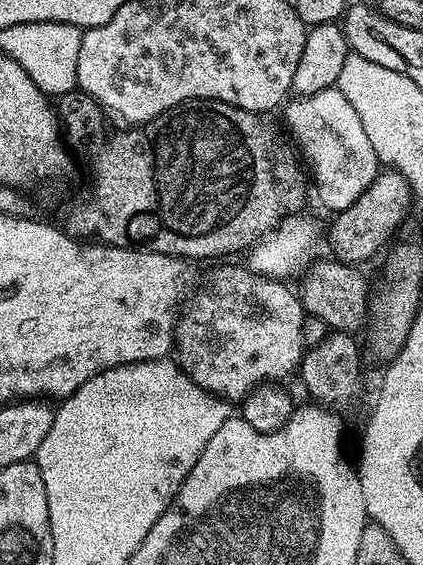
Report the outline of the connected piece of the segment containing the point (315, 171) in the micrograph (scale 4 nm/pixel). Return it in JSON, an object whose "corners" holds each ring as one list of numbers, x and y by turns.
{"corners":[[338,88,299,96,294,100,296,102,286,103,287,126,291,129,293,142,295,137,297,150,299,145,298,153,305,162,307,157,306,165,314,189,315,186,319,189,320,200,331,212,349,208,370,191,373,180,381,169,379,157,373,152,373,144,369,144,369,136,365,134,365,128,361,128,361,116,357,116,357,108,345,100]]}

